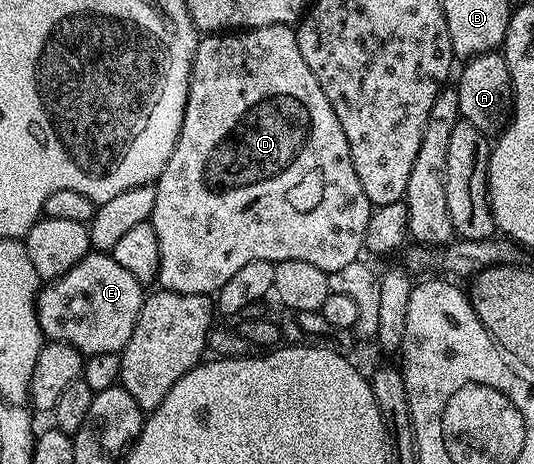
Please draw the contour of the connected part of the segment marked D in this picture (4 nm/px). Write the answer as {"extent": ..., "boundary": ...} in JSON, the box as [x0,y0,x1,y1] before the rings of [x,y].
{"extent":[151,25,371,295],"boundary":[[[268,25],[248,31],[229,31],[224,35],[205,35],[198,40],[193,56],[193,70],[189,76],[183,127],[179,131],[175,151],[171,151],[171,159],[167,159],[167,167],[163,167],[155,184],[157,194],[151,224],[155,227],[155,235],[159,235],[161,258],[156,284],[161,289],[170,289],[183,295],[216,295],[223,283],[235,275],[235,271],[256,261],[276,263],[287,259],[303,259],[303,263],[315,263],[315,267],[329,274],[358,260],[365,248],[364,233],[367,231],[371,206],[367,195],[363,195],[359,175],[355,175],[355,163],[351,163],[351,151],[347,147],[347,135],[343,135],[343,127],[339,127],[339,119],[327,95],[323,95],[319,79],[311,75],[311,67],[307,67],[299,52],[296,28],[287,25]]]}

